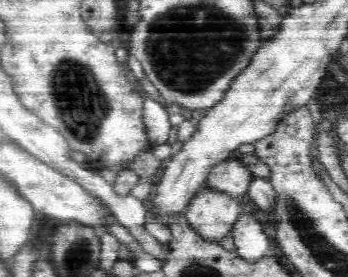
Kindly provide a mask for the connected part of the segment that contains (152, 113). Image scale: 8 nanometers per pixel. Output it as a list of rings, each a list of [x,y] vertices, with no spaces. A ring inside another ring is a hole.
[[[146,92],[144,95],[145,97],[142,99],[142,121],[148,139],[159,144],[167,143],[169,130],[172,126],[169,121],[170,115],[165,106],[157,103]]]

